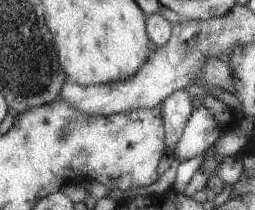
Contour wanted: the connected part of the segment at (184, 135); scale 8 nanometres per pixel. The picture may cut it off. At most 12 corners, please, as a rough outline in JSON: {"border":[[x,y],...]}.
{"border":[[206,107],[193,109],[174,145],[182,163],[202,154],[221,133]]}

